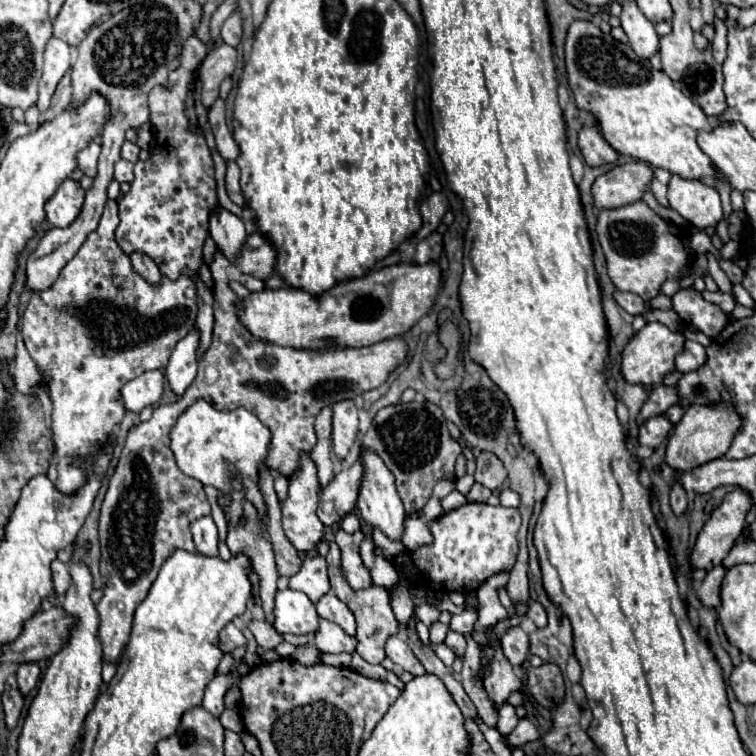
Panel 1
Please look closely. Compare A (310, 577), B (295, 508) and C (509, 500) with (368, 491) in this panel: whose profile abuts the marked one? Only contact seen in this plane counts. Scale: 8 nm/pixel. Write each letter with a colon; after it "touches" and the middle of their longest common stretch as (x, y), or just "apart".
A: apart
B: apart
C: apart

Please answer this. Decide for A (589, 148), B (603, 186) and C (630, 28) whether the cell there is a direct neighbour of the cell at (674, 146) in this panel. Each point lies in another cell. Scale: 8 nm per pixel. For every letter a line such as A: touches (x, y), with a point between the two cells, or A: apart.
A: touches (603, 135)
B: touches (644, 161)
C: touches (637, 54)

